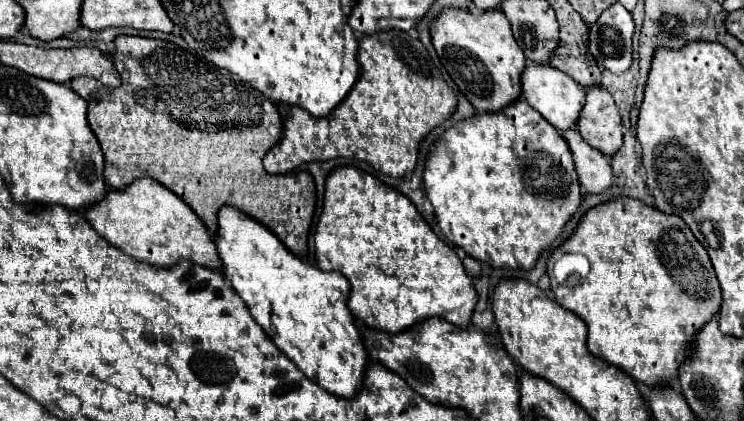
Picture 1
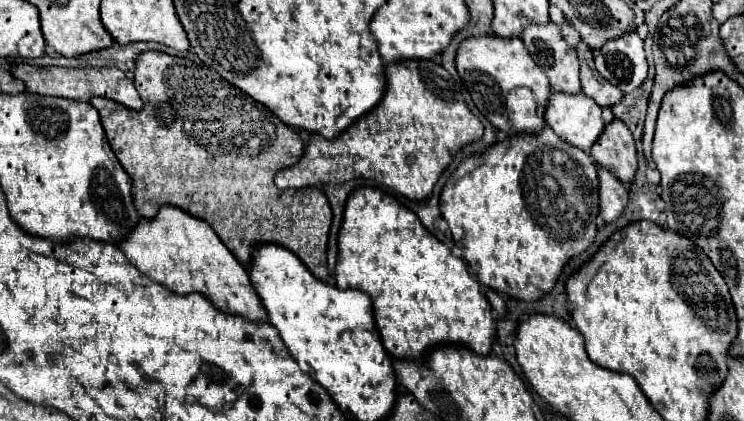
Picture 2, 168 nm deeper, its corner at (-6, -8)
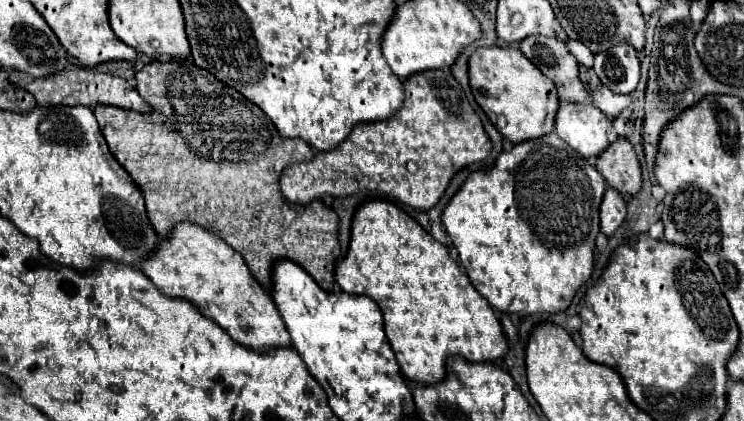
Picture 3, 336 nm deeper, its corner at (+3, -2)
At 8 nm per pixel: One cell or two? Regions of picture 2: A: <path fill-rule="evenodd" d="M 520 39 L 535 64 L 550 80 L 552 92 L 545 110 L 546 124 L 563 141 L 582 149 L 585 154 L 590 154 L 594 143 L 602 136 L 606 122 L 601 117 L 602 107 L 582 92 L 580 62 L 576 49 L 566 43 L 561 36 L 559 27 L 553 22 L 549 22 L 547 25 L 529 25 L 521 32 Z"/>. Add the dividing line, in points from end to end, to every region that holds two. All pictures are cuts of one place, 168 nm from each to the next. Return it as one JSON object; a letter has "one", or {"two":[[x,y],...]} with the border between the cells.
{"A":{"two":[[552,92],[567,93],[582,92]]}}

